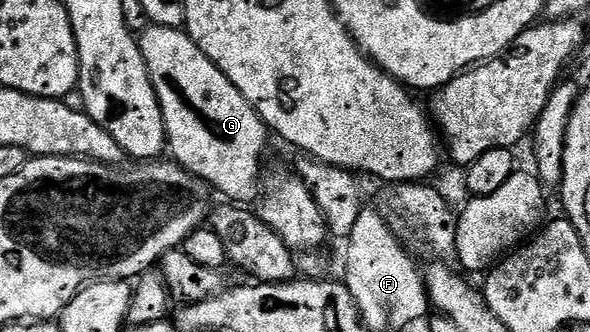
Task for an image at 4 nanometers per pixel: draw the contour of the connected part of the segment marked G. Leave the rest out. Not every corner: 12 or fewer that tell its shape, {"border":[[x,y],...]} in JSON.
{"border":[[189,33],[139,43],[172,159],[256,201],[267,125]]}

